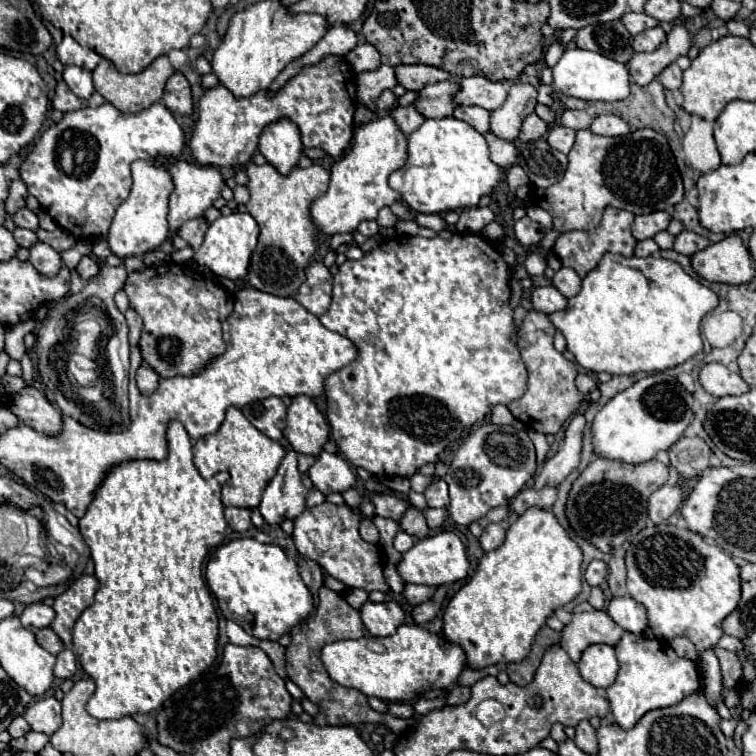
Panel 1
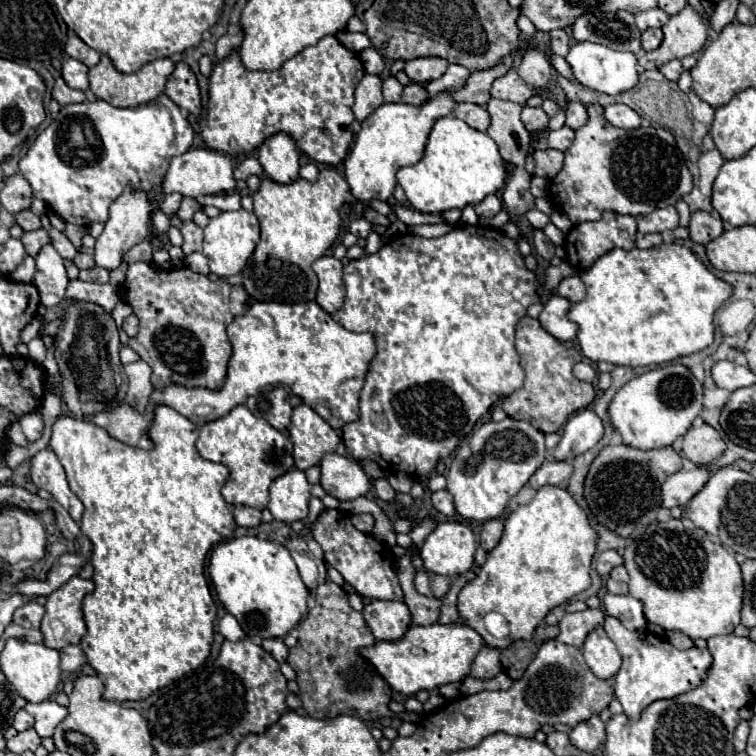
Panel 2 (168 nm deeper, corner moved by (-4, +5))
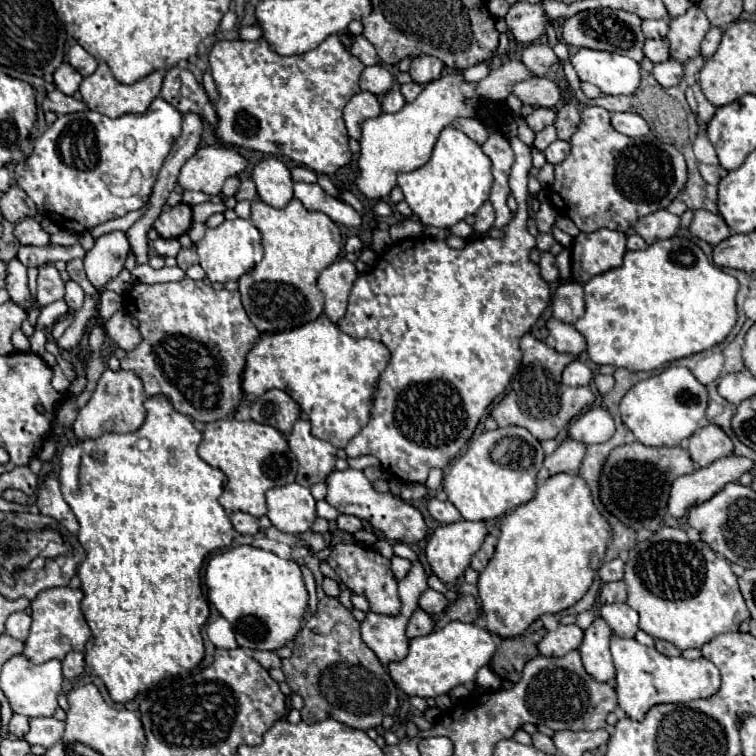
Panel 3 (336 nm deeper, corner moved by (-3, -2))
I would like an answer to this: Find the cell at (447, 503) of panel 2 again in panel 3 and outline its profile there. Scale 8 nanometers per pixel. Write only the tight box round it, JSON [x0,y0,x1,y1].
[429,498,461,524]

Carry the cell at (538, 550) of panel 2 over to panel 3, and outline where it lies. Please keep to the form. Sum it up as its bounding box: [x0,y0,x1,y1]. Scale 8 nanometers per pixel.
[479,472,611,638]

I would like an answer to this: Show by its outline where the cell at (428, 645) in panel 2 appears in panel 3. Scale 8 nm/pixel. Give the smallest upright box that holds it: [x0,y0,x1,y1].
[389,620,497,698]

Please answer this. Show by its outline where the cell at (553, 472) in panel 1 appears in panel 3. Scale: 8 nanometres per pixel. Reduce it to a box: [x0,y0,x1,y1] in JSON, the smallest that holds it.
[569,408,615,444]

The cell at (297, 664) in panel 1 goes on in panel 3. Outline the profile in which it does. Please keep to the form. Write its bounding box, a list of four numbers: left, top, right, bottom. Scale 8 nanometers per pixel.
[281,596,399,730]

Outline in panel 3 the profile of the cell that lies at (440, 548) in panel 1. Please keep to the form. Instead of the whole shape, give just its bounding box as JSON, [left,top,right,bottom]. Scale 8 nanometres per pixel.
[425,520,485,584]

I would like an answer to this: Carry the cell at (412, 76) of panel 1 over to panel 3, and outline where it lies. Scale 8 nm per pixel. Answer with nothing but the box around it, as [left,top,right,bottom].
[409,56,443,84]

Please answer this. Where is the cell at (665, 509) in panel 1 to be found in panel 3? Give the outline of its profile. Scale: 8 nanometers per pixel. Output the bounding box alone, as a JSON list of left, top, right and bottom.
[667,456,755,518]

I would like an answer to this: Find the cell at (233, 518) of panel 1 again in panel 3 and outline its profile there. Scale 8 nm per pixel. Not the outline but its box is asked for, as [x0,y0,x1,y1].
[231,512,259,536]

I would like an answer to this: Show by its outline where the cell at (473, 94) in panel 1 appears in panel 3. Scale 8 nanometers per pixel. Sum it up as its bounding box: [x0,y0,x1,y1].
[513,78,563,108]

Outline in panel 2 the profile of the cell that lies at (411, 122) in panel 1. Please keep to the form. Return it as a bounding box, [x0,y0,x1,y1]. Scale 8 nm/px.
[402,83,428,105]

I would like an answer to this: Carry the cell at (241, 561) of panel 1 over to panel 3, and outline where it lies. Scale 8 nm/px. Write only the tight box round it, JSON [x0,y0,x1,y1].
[205,546,309,652]

